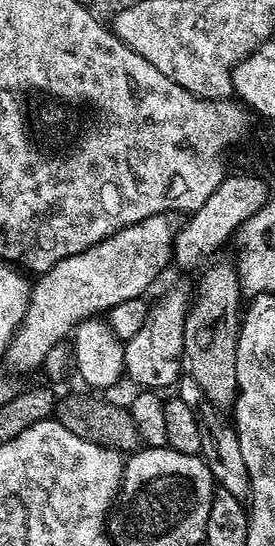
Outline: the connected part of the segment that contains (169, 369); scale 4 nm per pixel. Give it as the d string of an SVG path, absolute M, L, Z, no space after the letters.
M169 291L156 304L150 306L149 319L125 343L125 375L133 378L138 388L162 389L172 388L178 382L183 371L185 353L185 316L188 315L191 303L181 291Z

